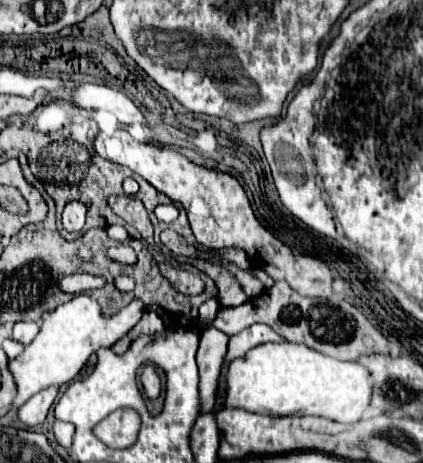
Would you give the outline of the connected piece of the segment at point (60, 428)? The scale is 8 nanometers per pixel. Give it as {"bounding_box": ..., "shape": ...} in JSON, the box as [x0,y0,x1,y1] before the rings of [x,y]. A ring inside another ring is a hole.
{"bounding_box":[53,421,75,447],"shape":[[[55,421],[53,433],[55,433],[57,441],[59,441],[63,447],[71,447],[73,435],[75,435],[75,425],[73,425],[73,423],[63,423],[63,421]]]}

